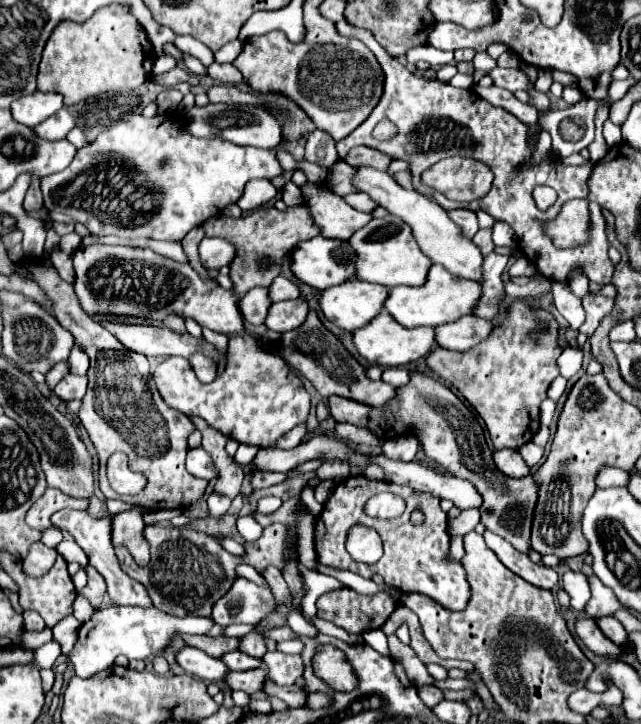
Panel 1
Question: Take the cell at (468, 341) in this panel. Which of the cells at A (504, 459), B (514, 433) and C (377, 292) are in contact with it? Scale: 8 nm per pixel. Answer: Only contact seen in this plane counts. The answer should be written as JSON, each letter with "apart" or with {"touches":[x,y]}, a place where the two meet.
{"A":"apart","B":{"touches":[470,347]},"C":"apart"}

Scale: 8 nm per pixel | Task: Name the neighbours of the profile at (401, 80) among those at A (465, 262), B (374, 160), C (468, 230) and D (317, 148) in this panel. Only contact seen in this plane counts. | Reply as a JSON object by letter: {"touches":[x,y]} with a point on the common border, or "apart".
{"A":{"touches":[430,199]},"B":{"touches":[369,147]},"C":{"touches":[469,209]},"D":{"touches":[337,151]}}

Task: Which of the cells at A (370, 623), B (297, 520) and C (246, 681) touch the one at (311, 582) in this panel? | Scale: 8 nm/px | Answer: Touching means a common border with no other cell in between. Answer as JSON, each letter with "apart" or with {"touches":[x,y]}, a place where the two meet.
{"A":{"touches":[324,593]},"B":{"touches":[304,565]},"C":"apart"}

